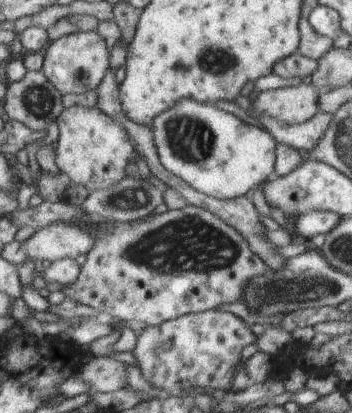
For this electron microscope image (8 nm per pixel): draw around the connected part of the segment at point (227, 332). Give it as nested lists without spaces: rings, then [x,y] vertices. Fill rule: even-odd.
[[[217,309],[188,314],[158,327],[140,326],[138,336],[132,353],[143,377],[173,397],[185,397],[195,388],[229,390],[241,362],[241,350],[258,340],[258,335],[251,332],[251,326],[243,319]]]

